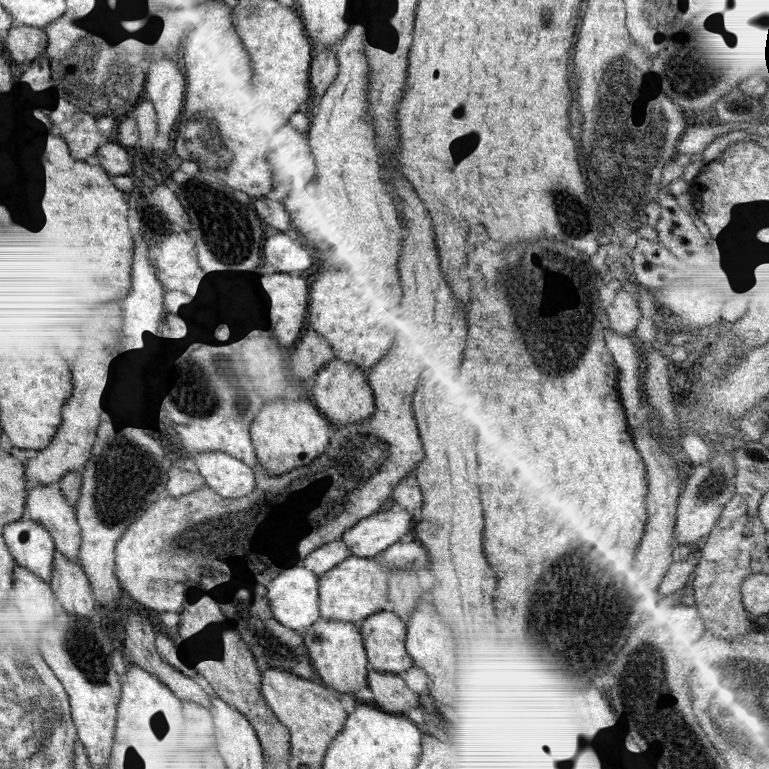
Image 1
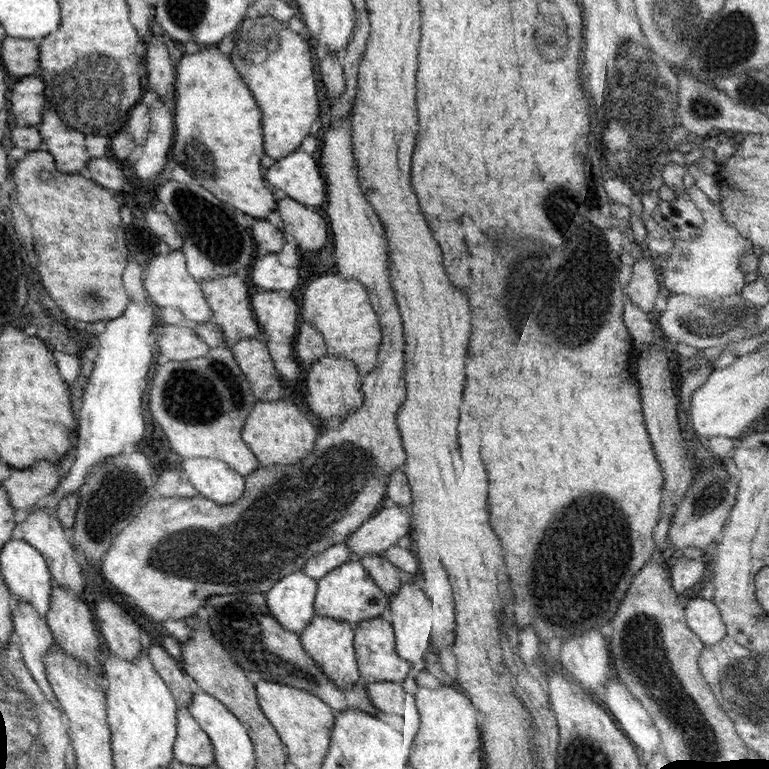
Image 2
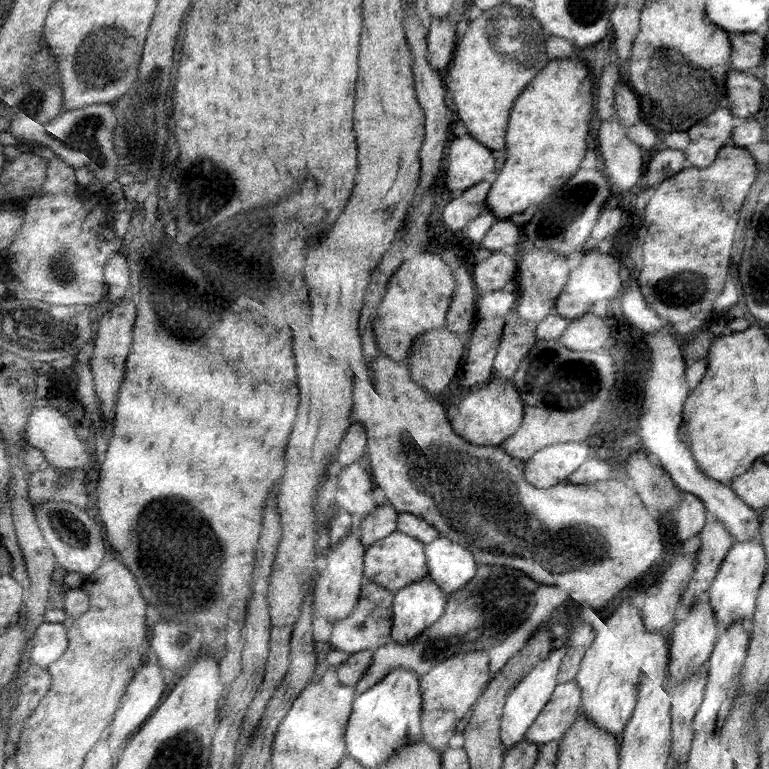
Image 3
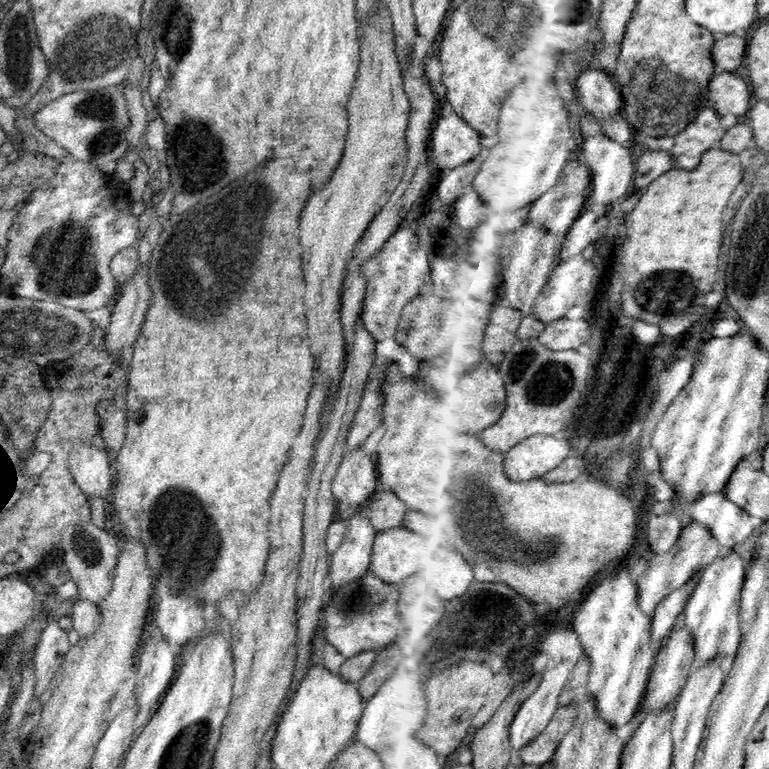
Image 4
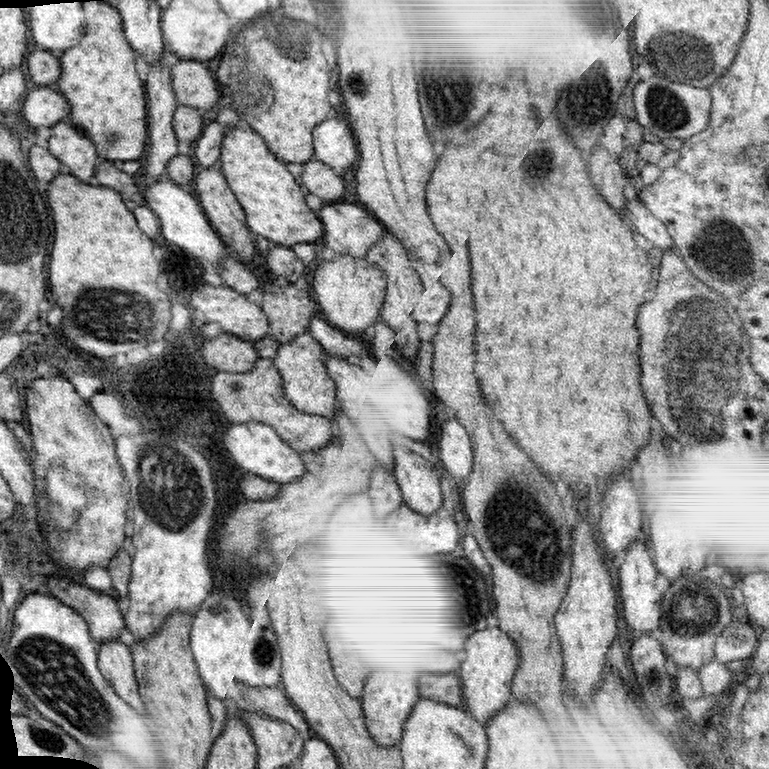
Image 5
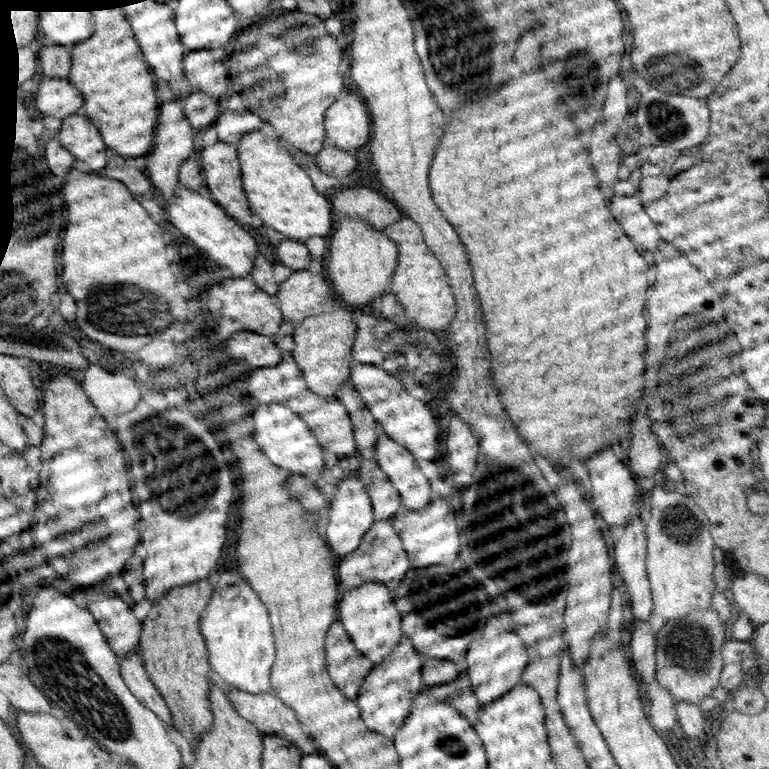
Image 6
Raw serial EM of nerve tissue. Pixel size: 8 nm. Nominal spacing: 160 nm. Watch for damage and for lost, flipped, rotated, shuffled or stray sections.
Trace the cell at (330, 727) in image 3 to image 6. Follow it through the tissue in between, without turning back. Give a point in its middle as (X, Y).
(497, 660)

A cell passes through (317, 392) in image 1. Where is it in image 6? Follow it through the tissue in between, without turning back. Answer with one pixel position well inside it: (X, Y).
(361, 261)

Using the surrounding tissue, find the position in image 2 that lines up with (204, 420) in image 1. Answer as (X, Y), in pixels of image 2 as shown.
(192, 430)

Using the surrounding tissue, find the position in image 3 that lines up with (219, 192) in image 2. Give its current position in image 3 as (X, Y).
(554, 182)

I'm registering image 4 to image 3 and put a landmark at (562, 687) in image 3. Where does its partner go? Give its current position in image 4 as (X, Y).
(570, 703)

